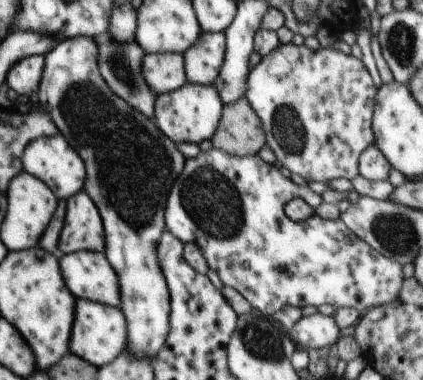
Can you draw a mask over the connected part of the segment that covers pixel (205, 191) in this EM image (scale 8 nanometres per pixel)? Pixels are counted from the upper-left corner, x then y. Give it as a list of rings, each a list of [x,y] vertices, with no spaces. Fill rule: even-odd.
[[[211,148],[209,151],[200,152],[194,159],[188,158],[185,161],[182,173],[175,178],[175,184],[170,187],[170,194],[165,207],[165,229],[168,230],[176,239],[183,244],[194,242],[202,250],[205,260],[210,269],[218,273],[223,286],[233,287],[246,298],[255,313],[271,317],[283,307],[320,307],[324,303],[330,303],[338,308],[354,308],[364,314],[373,307],[382,306],[388,302],[394,301],[400,293],[403,281],[406,277],[403,275],[403,266],[393,259],[388,259],[385,255],[379,254],[373,247],[370,247],[365,241],[362,241],[352,230],[346,227],[346,224],[338,218],[337,220],[325,220],[314,213],[304,221],[295,222],[286,216],[284,205],[291,199],[300,197],[314,210],[322,203],[322,196],[315,193],[308,185],[298,186],[290,180],[289,175],[279,166],[266,163],[258,154],[249,156],[233,156],[218,148]]]

